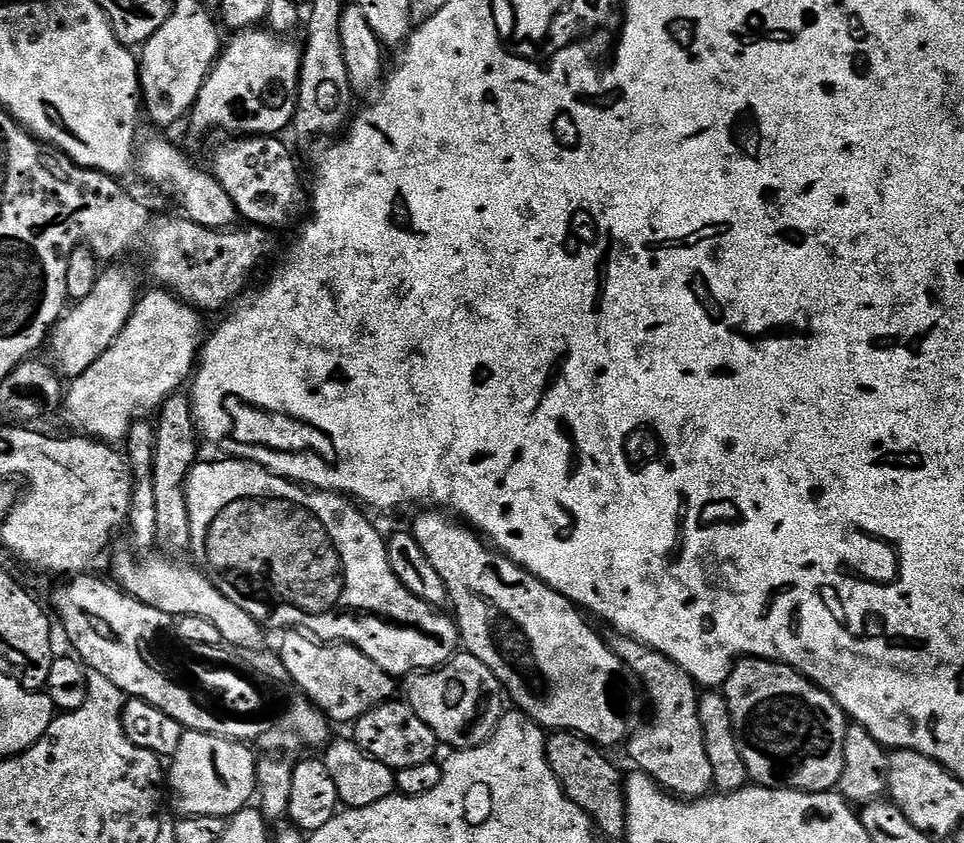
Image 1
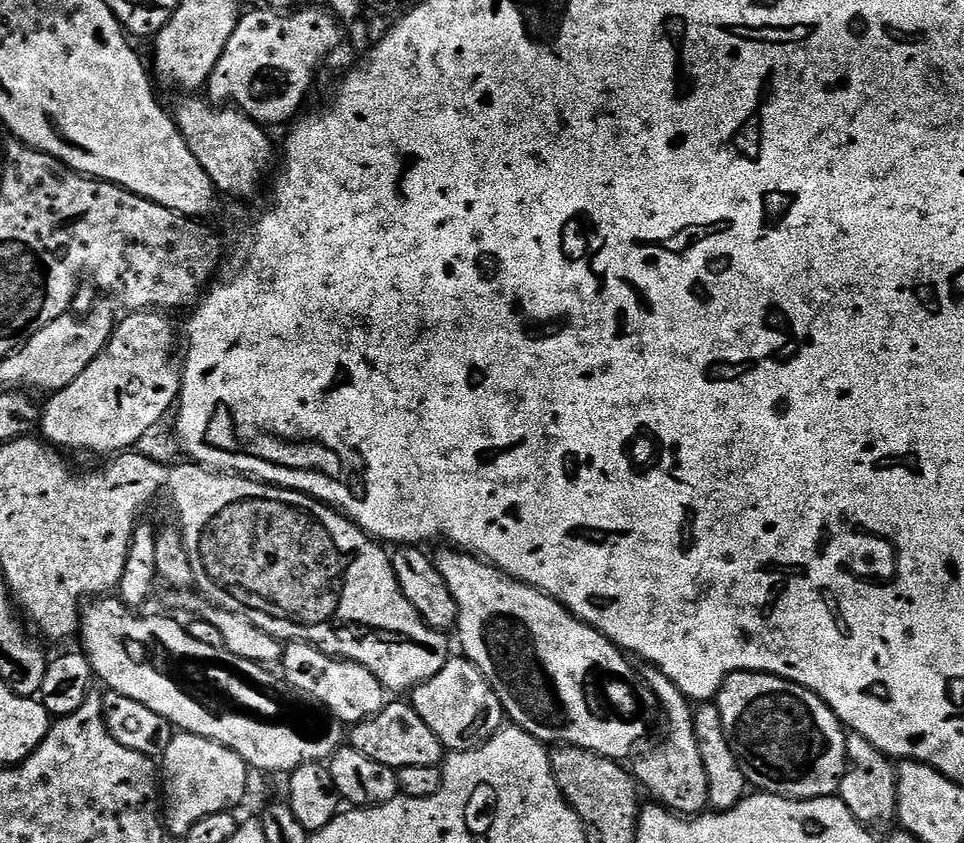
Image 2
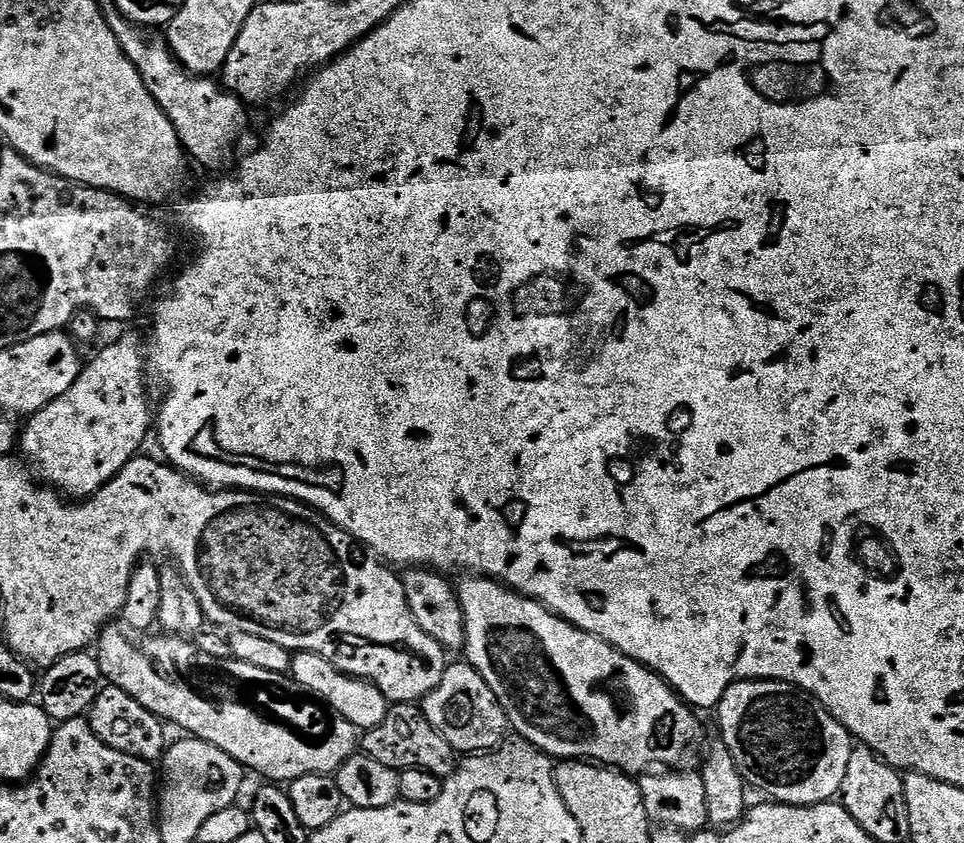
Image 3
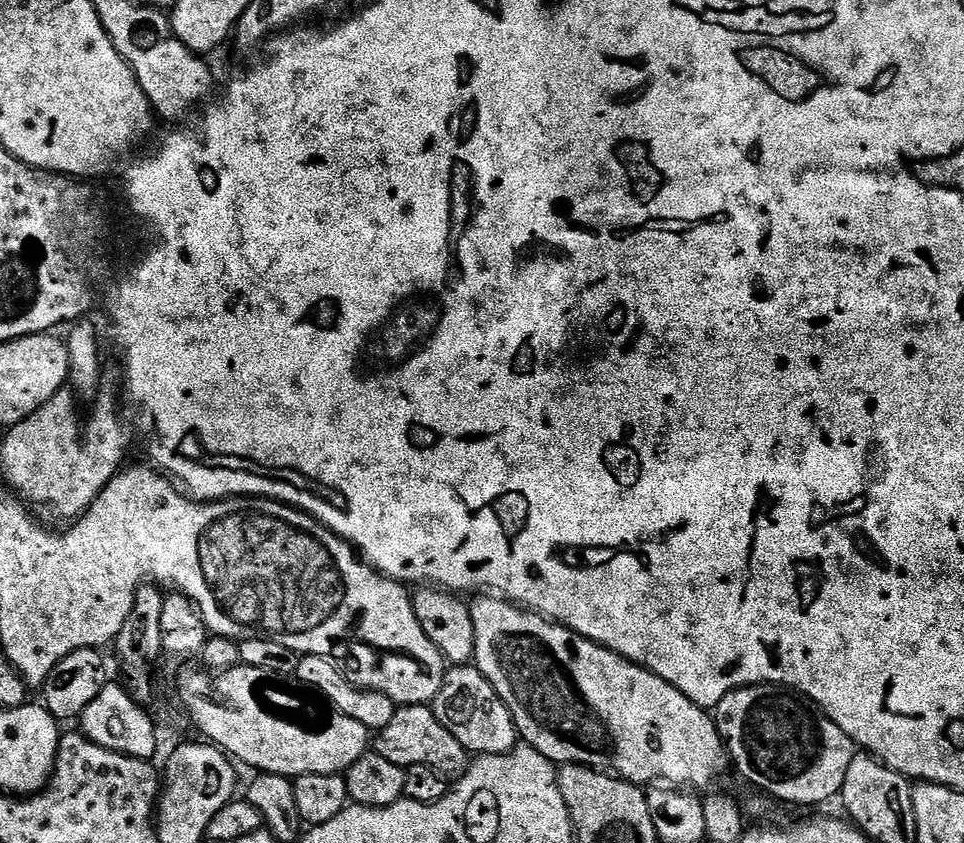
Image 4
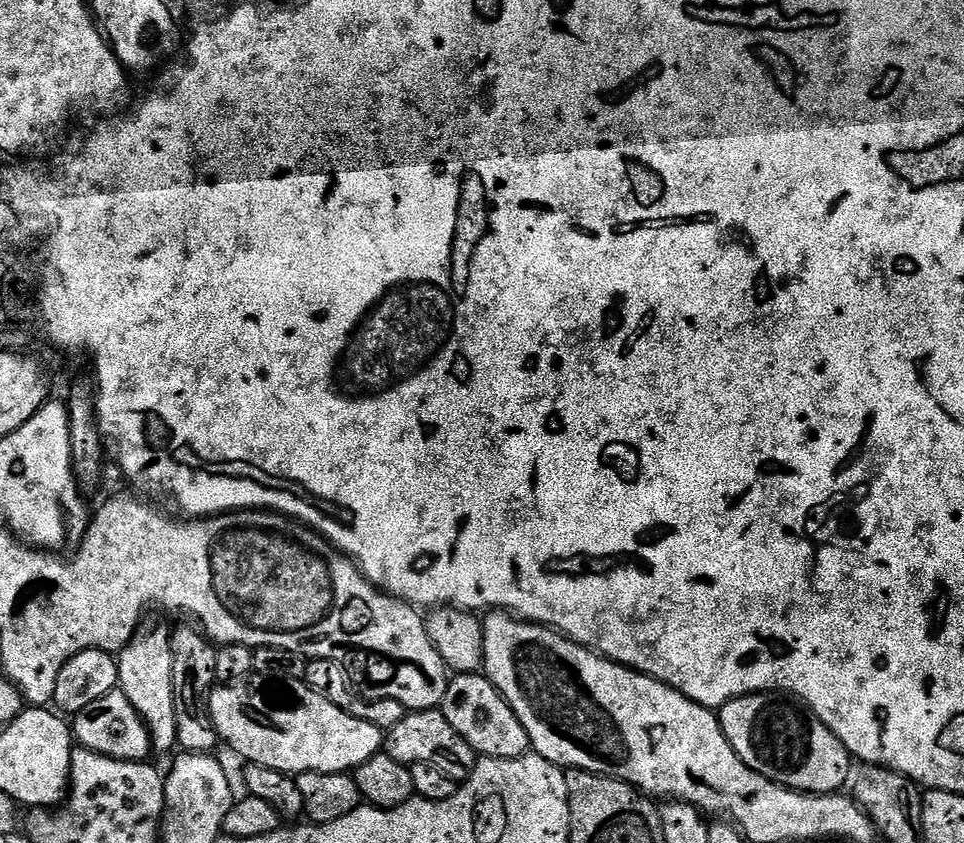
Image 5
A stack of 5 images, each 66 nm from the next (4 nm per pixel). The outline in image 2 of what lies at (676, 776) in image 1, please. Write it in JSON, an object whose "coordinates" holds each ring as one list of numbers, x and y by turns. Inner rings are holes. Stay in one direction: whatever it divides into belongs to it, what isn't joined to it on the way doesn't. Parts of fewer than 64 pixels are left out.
{"coordinates":[[645,667,642,675,655,694,659,707,668,715,668,737,649,756,644,756,634,769,639,787,648,791,653,801,664,805,669,812,681,816,698,816,709,807,706,766,702,764,702,750,696,737,694,708,680,688,657,668]]}

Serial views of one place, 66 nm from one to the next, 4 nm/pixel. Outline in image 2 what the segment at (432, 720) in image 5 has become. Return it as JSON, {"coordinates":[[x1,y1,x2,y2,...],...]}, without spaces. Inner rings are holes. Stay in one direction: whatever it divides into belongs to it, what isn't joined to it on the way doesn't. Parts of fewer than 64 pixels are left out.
{"coordinates":[[393,699,378,714,355,725,350,732,351,748,358,750,358,754,366,754,366,758,374,758,374,762,382,762,382,766,397,770,406,766,439,765,446,756,444,744,438,734,434,734,434,730,430,730,430,726,422,722,411,703,404,701,403,704,400,700,403,699]]}

